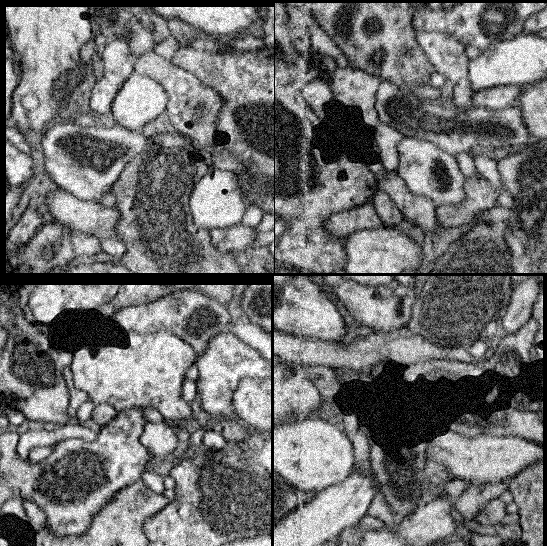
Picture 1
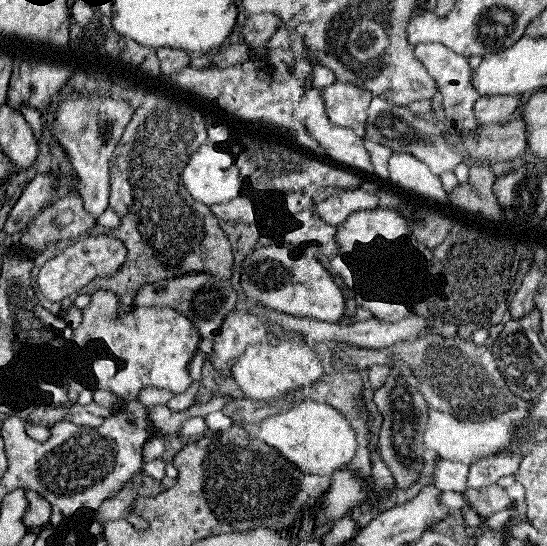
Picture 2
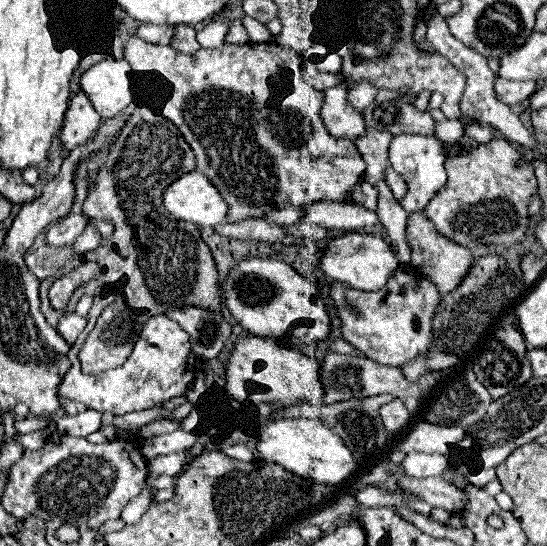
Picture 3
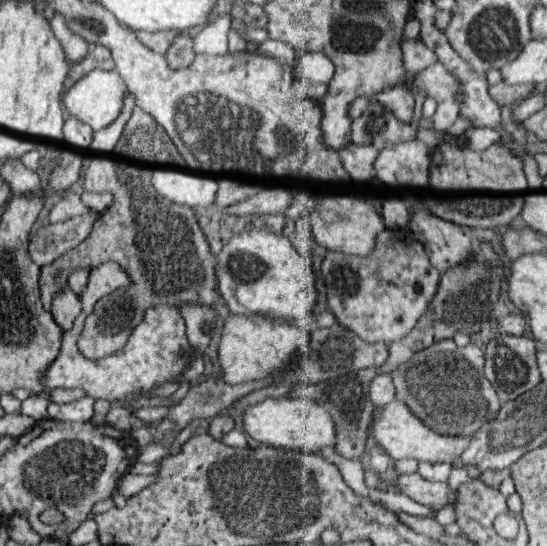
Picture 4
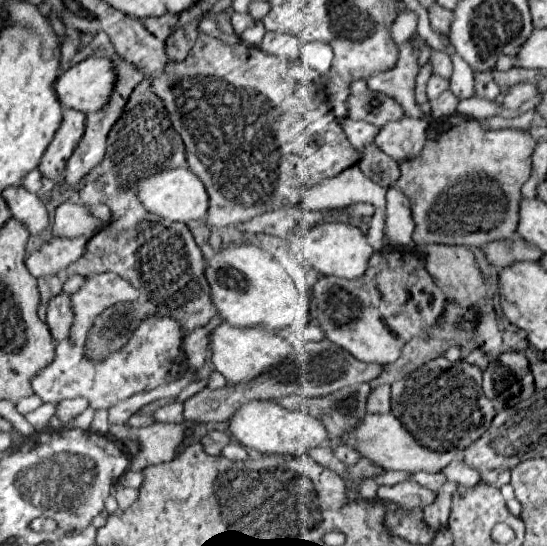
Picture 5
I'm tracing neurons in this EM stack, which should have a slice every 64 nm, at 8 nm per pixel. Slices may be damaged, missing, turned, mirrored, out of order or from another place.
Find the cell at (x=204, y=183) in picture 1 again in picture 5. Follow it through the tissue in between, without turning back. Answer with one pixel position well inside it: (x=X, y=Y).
(x=177, y=195)

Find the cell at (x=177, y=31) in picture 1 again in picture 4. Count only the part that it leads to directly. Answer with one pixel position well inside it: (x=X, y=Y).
(x=182, y=55)

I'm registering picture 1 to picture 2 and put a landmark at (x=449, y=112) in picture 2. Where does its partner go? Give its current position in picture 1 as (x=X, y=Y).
(x=455, y=98)

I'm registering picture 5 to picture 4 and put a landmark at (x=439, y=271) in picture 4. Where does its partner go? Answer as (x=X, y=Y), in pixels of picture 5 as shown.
(x=437, y=288)

